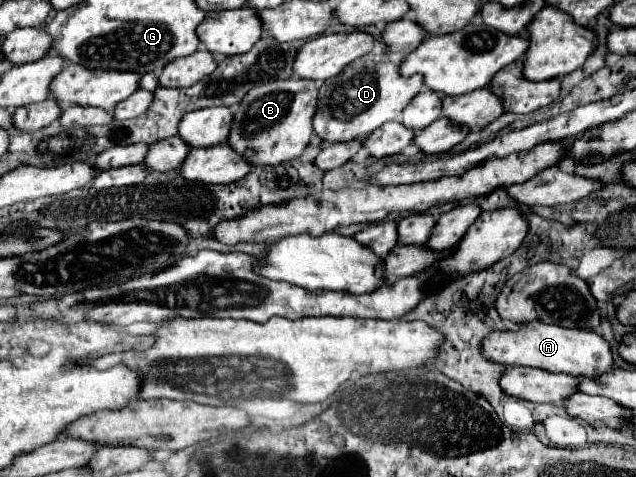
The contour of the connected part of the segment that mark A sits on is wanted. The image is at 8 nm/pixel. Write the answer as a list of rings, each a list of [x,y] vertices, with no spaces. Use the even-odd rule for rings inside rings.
[[[527,322],[527,326],[519,326],[517,330],[491,332],[487,334],[487,342],[483,342],[483,350],[487,350],[487,358],[491,358],[491,362],[503,362],[503,366],[533,366],[571,376],[595,378],[613,368],[609,342],[605,342],[599,334],[541,322]]]

